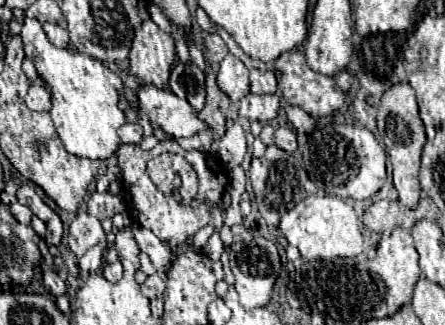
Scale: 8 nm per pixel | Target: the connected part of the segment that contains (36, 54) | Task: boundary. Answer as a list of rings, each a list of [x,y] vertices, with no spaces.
[[[24,18],[20,36],[24,42],[26,58],[34,62],[38,76],[44,80],[52,94],[50,114],[66,152],[90,160],[110,158],[120,146],[118,128],[126,122],[124,112],[118,108],[122,80],[88,54],[72,54],[66,48],[52,46],[42,30],[42,24],[34,18]]]

